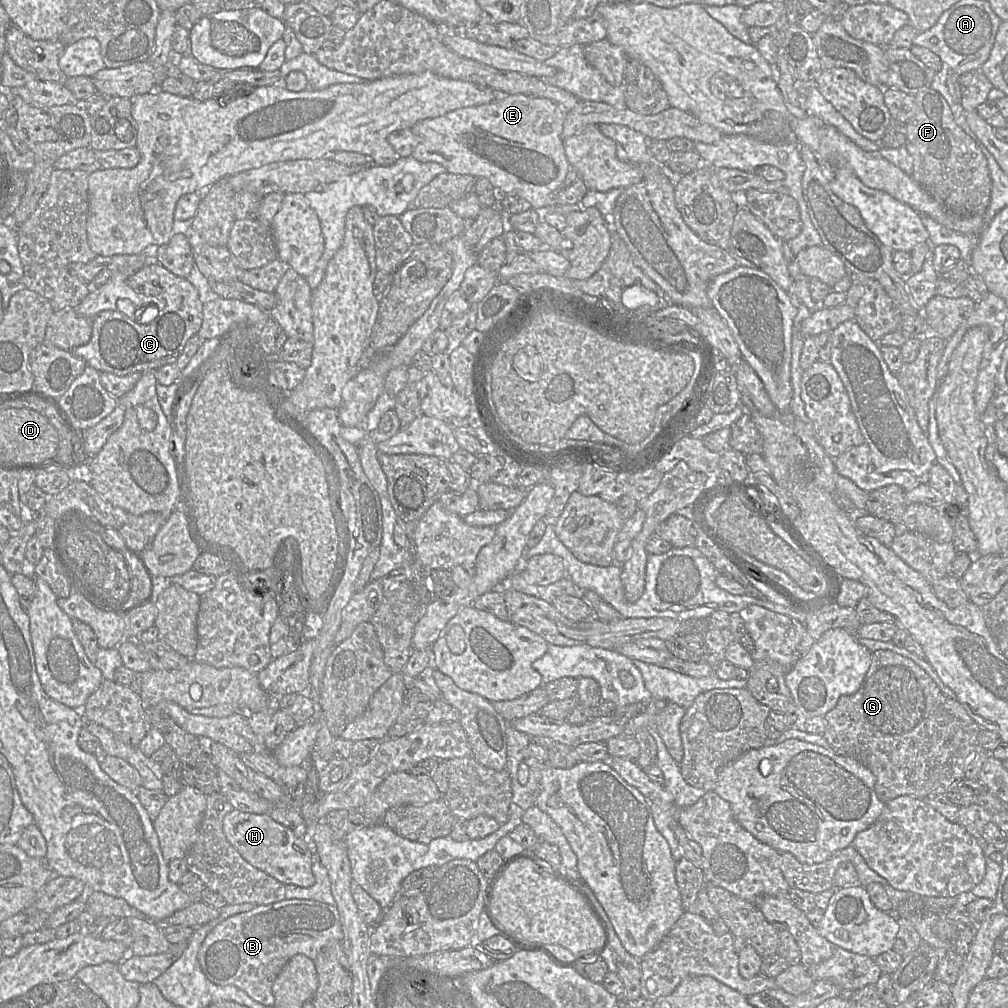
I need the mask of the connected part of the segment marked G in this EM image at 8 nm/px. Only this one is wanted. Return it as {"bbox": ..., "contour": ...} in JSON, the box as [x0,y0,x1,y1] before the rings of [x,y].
{"bbox":[822,650,981,803],"contour":[[[878,650],[872,653],[870,668],[859,690],[852,695],[841,696],[836,706],[824,715],[826,728],[822,734],[830,748],[838,755],[850,757],[868,768],[876,777],[875,791],[878,798],[887,803],[902,795],[925,798],[939,794],[947,794],[949,788],[965,778],[965,765],[978,744],[981,727],[972,719],[958,700],[946,697],[928,674],[912,660],[889,650]]]}

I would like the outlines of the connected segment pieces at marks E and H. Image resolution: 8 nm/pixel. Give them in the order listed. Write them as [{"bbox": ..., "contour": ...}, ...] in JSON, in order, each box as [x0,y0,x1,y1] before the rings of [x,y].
[{"bbox":[410,94,571,212],"contour":[[[506,94],[499,95],[496,100],[487,104],[481,104],[477,106],[470,106],[459,108],[446,113],[445,115],[428,118],[417,122],[410,129],[419,138],[419,143],[412,152],[410,156],[415,158],[420,162],[436,162],[445,167],[446,171],[454,174],[467,174],[474,177],[484,177],[487,178],[492,186],[496,188],[499,195],[508,194],[519,196],[527,201],[530,206],[540,212],[544,212],[550,207],[554,206],[554,192],[557,190],[559,185],[564,181],[568,172],[571,169],[569,164],[565,149],[564,149],[564,139],[562,137],[563,124],[566,116],[566,112],[560,105],[556,102],[541,97],[533,97],[525,94]]]},{"bbox":[223,809,315,887],"contour":[[[232,809],[223,819],[223,832],[228,842],[252,866],[278,881],[299,887],[315,883],[312,873],[313,847],[308,838],[300,838],[269,814],[255,814]]]}]

